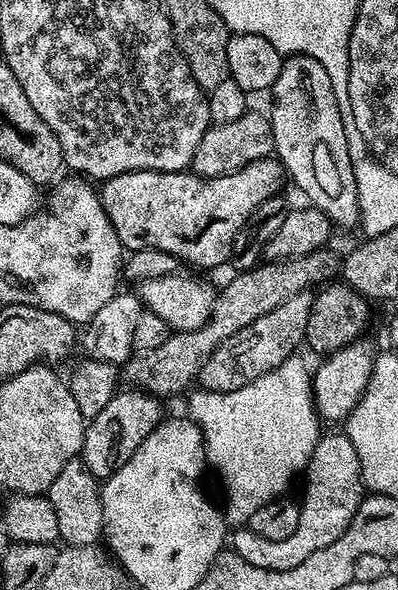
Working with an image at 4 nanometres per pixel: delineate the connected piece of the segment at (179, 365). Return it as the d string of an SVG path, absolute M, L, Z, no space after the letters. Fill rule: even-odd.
M331 249L310 251L292 259L263 261L247 271L232 274L231 280L216 294L211 316L196 331L176 331L159 346L156 351L141 351L132 354L121 371L132 388L147 392L148 395L164 397L175 395L178 391L186 392L196 382L201 365L233 333L253 325L265 313L277 309L289 297L308 289L318 288L328 281L334 280L341 271L341 259Z

